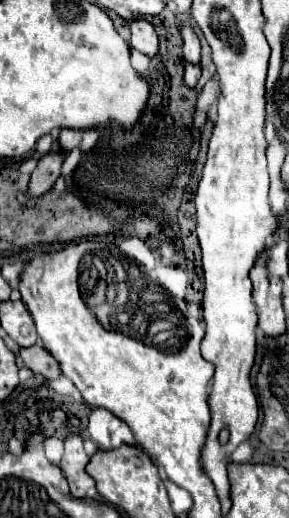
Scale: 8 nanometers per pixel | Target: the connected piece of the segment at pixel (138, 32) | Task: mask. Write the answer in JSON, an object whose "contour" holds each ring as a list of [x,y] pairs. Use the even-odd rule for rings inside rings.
{"contour":[[[145,19],[131,21],[131,47],[145,53],[147,57],[155,57],[159,49],[159,39],[151,23]]]}

